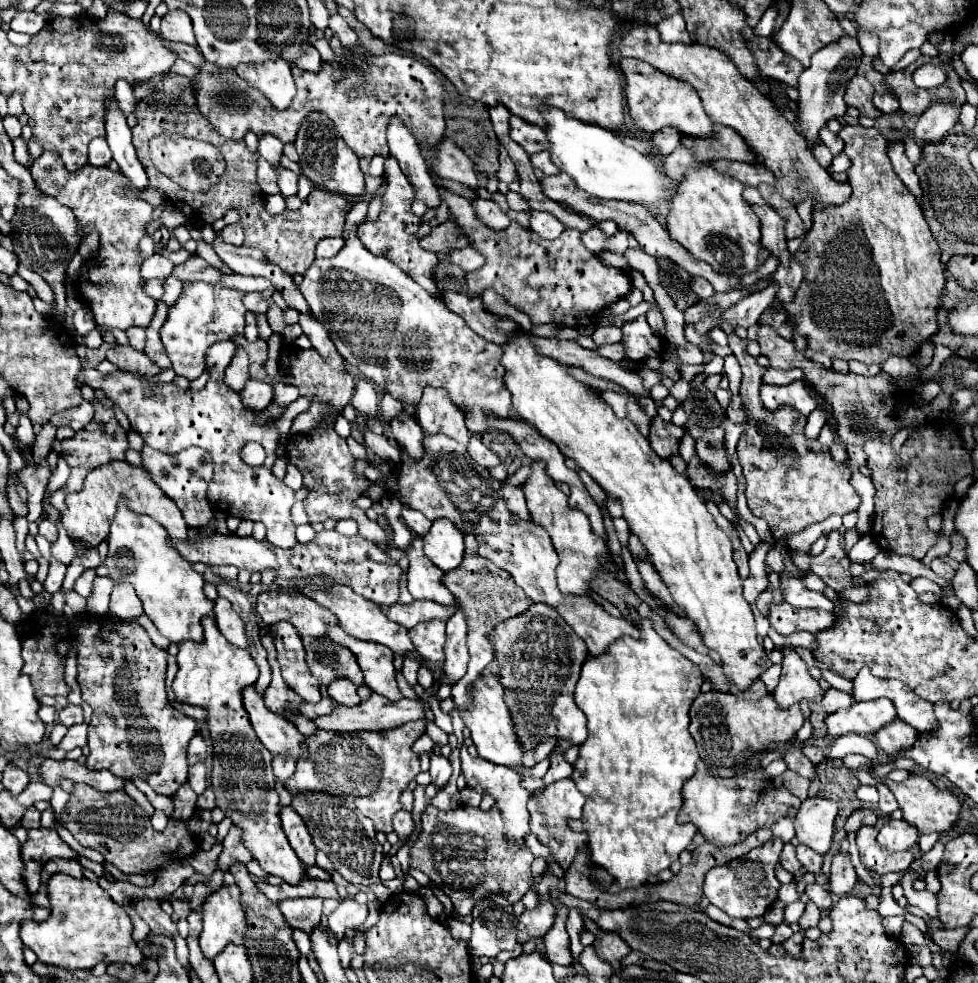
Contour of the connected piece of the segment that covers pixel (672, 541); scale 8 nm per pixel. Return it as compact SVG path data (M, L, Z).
M521 333L503 345L501 365L507 369L505 385L513 395L513 409L519 413L519 417L533 425L543 437L553 441L565 457L573 459L611 499L617 499L623 505L623 519L627 521L629 531L639 537L651 565L667 585L673 601L695 623L705 647L719 653L725 677L739 691L747 691L753 681L757 681L759 675L773 663L769 661L763 645L757 641L753 611L743 597L743 579L739 577L737 565L733 561L731 541L717 527L713 515L705 507L705 501L693 491L687 477L679 475L667 459L661 459L657 453L653 453L649 441L637 433L633 423L627 419L617 419L613 409L609 409L603 399L595 397L589 385L579 383L567 373L563 363L535 353L535 347L527 335Z

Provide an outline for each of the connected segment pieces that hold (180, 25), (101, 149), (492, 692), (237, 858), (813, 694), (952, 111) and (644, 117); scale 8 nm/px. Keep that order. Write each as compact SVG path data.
M169 11L161 19L161 31L159 33L167 41L181 41L181 43L189 43L193 47L197 45L191 17L185 11Z
M93 139L89 143L89 163L91 165L107 165L111 161L111 149L105 139Z
M495 675L477 677L469 687L469 697L473 699L473 707L459 709L459 715L465 721L465 725L471 729L471 739L479 751L479 757L485 761L491 761L491 763L503 763L513 769L521 769L523 767L521 765L523 749L515 737L513 721L511 721L505 701L503 701L503 687L501 687L499 679Z
M231 827L223 841L223 853L219 857L219 867L227 869L233 863L249 863L253 855L241 845L241 831L237 827Z
M791 647L783 649L783 671L773 697L779 709L787 709L801 699L815 703L823 697L823 691L819 683L809 675L805 661Z
M935 103L927 113L919 117L919 123L913 129L913 139L935 143L941 141L949 129L959 121L959 111L951 103Z
M621 59L619 69L625 75L625 99L629 107L629 117L633 119L635 127L647 133L653 133L657 129L673 125L685 135L691 137L709 137L711 135L711 119L707 117L701 99L691 89L689 83L677 81L657 69L653 69L649 63L639 59Z

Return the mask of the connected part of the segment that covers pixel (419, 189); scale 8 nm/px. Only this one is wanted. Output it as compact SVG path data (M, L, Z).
M393 117L389 123L387 141L391 155L399 161L401 171L405 173L405 177L409 177L409 183L415 189L415 199L423 201L427 209L437 209L441 203L441 199L437 197L439 191L429 175L421 149L417 141L413 141L413 135L405 129L405 125L397 117Z

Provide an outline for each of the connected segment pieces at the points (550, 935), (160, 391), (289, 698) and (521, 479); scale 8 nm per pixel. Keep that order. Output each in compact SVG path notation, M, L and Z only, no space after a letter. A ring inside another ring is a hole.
M567 907L557 909L555 911L555 925L543 937L543 943L545 943L545 949L547 949L545 951L545 959L549 963L565 965L565 967L573 963L571 951L569 951L569 935L567 935L567 929L565 929L567 915L569 915Z
M221 341L209 347L209 381L205 389L197 393L181 391L173 383L163 383L155 389L149 389L145 377L127 371L101 375L97 369L83 369L81 373L77 373L77 387L81 389L83 385L89 385L95 391L103 391L129 417L133 431L137 431L149 447L161 453L179 453L181 449L187 449L191 445L205 449L211 455L215 467L213 479L209 481L209 503L227 515L261 521L267 527L267 541L275 547L289 549L297 543L295 525L289 513L291 505L295 503L295 491L271 473L271 465L277 459L275 447L279 443L279 435L271 429L273 421L255 425L257 411L247 409L241 403L239 393L227 389L227 385L223 383L225 369L231 363L233 355L235 345L231 341ZM247 441L257 441L263 445L267 459L261 467L249 467L239 457L239 451Z
M273 667L273 681L265 691L265 707L281 717L289 717L289 715L297 715L297 707L301 703L303 703L301 697L297 697L297 693L293 693L285 685L279 667Z
M530 465L522 466L513 476L507 478L504 482L502 482L502 486L511 483L516 486L521 486L525 482L525 479L529 476L531 467Z

